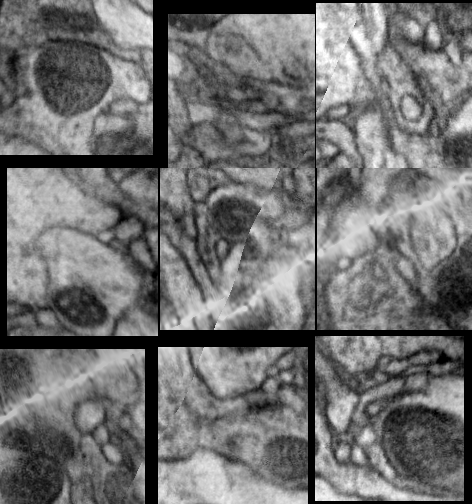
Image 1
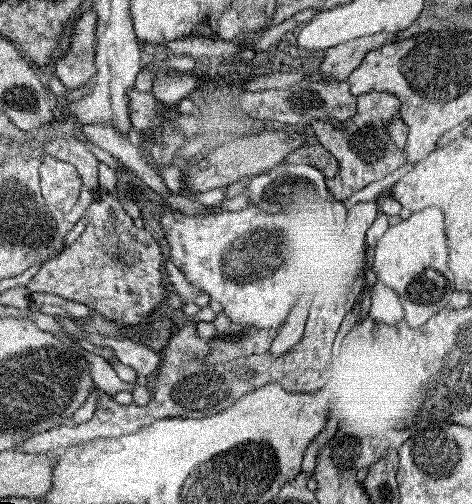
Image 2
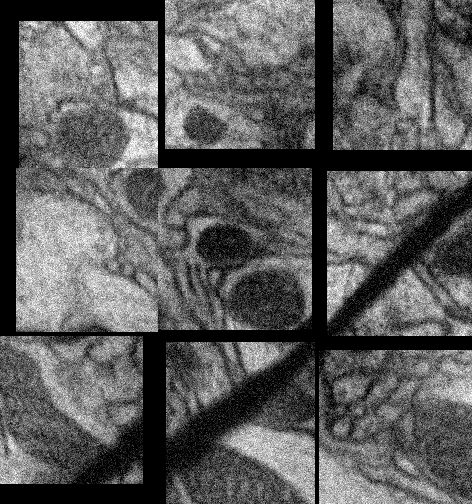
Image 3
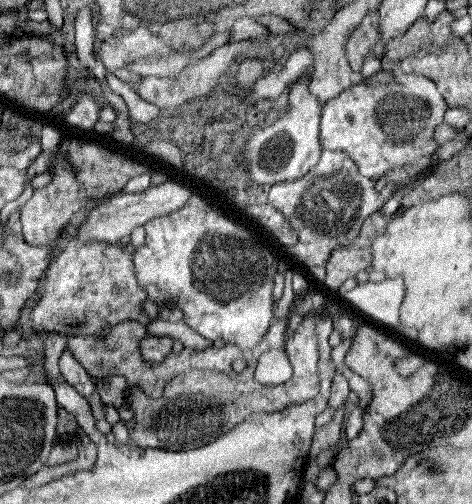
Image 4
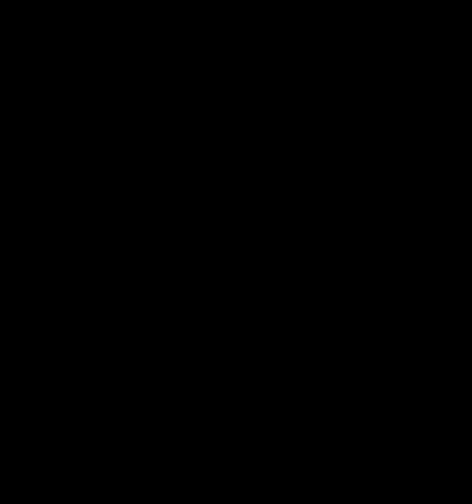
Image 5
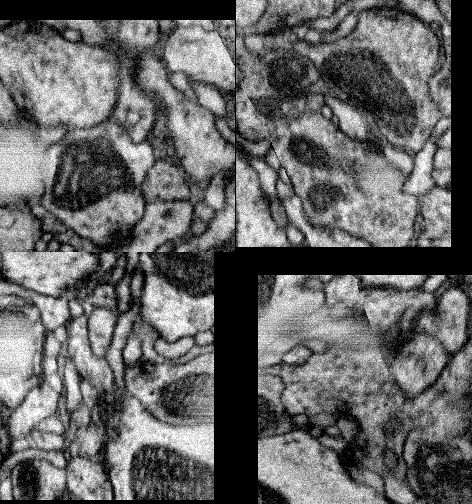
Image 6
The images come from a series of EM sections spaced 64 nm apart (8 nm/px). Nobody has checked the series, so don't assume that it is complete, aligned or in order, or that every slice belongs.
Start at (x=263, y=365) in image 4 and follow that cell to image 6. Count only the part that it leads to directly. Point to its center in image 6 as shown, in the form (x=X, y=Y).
(x=130, y=354)

